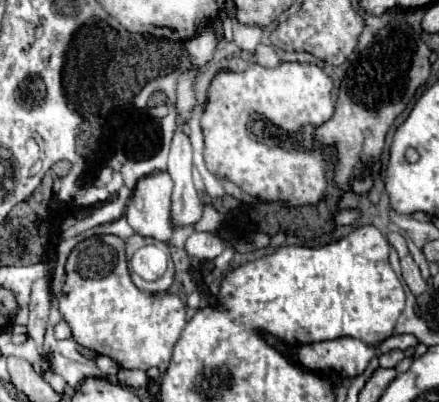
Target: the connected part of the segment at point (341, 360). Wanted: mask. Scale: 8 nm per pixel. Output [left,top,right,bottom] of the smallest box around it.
[298,335,418,379]

